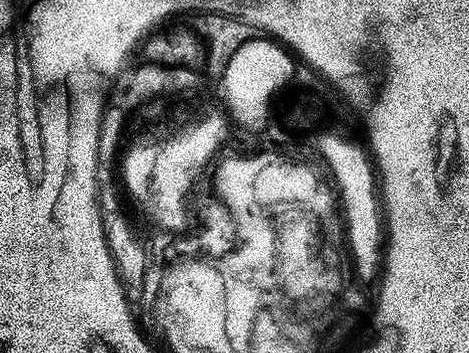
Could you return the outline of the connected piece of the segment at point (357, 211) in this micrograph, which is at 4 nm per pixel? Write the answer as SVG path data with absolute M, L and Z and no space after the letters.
M328 131L326 135L326 148L322 154L324 162L328 162L331 165L333 175L337 181L339 193L343 197L343 209L344 215L348 218L350 225L350 238L352 238L352 255L355 257L356 278L362 282L368 283L371 279L374 271L374 264L379 262L379 242L377 240L377 220L374 218L373 212L373 187L369 187L371 182L371 170L369 167L365 167L365 159L361 159L361 151L357 151L357 147L349 147L349 143L341 143L341 136L337 131Z

